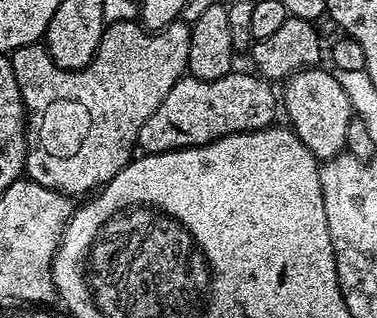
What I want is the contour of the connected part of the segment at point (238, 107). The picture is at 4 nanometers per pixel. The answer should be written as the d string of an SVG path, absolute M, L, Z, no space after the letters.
M233 71L222 79L198 79L191 75L181 77L170 95L158 103L154 115L142 123L138 142L145 154L168 153L171 149L190 149L193 145L208 145L231 133L245 133L267 129L278 117L278 93L265 78L251 72Z

